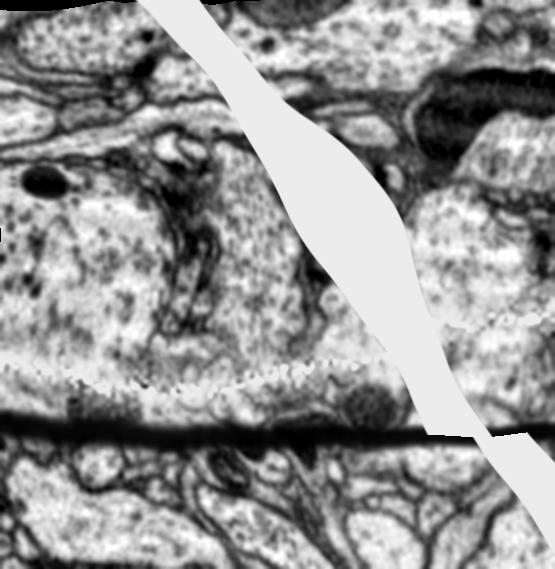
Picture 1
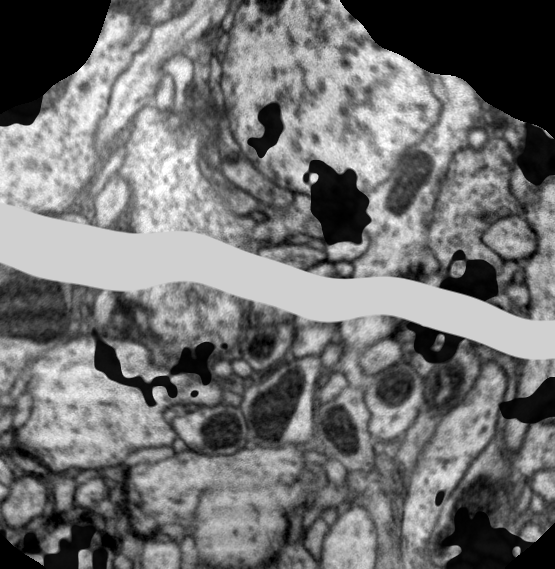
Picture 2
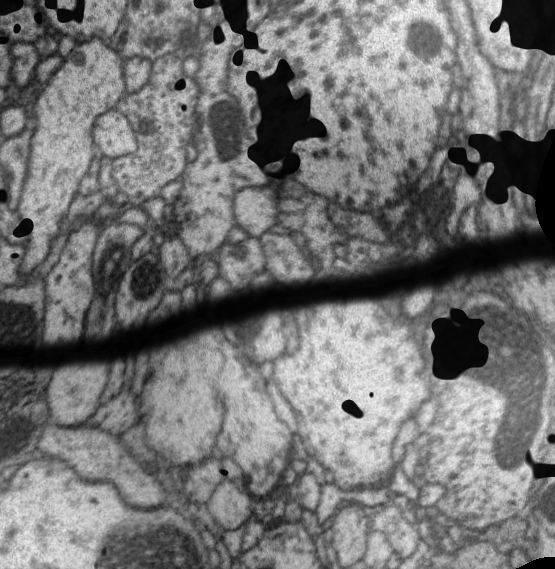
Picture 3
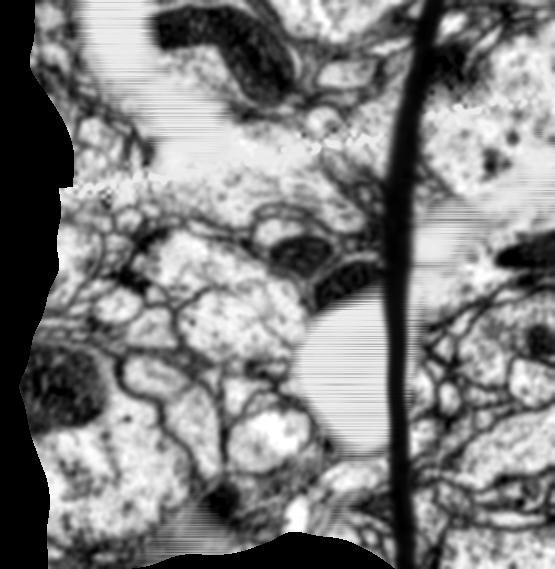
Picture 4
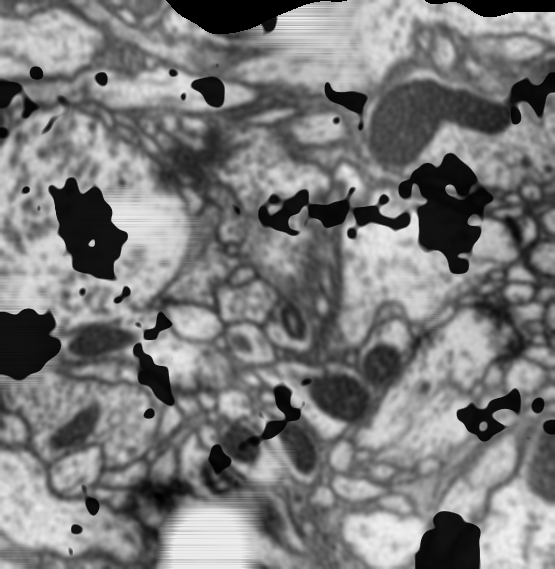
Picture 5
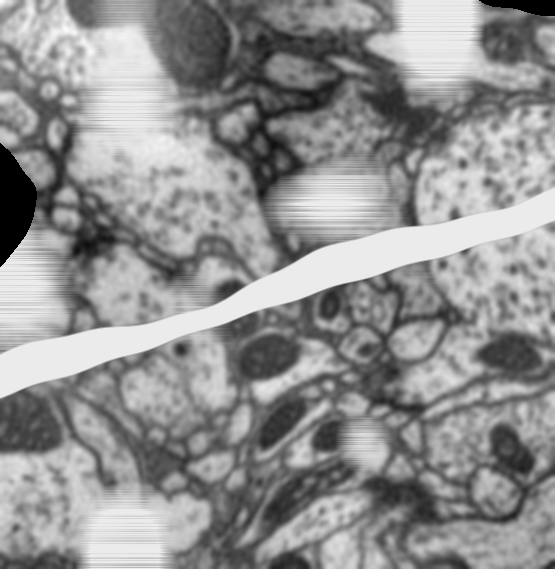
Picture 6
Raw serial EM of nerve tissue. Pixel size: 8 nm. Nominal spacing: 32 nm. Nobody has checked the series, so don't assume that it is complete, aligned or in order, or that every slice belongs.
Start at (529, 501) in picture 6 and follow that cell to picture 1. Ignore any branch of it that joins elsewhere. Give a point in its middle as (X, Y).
(113, 527)

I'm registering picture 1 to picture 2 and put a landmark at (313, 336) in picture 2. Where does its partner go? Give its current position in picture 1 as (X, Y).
(246, 416)

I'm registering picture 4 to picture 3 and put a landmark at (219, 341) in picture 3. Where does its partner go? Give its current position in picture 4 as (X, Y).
(272, 281)

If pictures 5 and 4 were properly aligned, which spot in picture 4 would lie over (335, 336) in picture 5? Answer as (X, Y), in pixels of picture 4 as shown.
(372, 228)

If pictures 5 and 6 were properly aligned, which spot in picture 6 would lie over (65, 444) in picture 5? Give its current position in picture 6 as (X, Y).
(516, 466)

